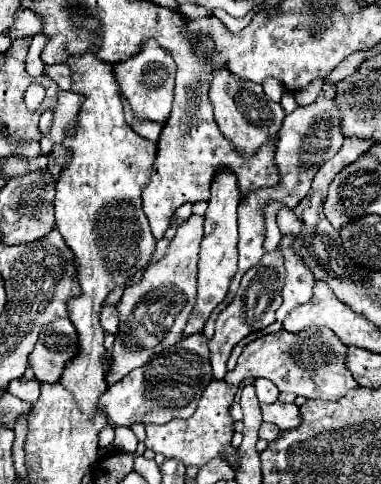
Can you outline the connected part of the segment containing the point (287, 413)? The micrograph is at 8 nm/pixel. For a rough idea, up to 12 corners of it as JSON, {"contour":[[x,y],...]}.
{"contour":[[261,404],[263,422],[291,430],[301,424],[297,404]]}

